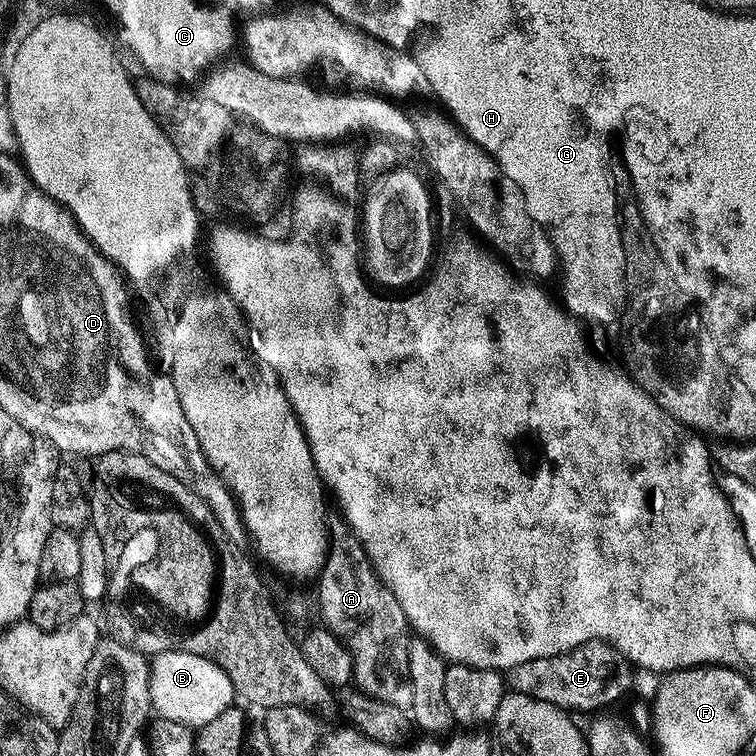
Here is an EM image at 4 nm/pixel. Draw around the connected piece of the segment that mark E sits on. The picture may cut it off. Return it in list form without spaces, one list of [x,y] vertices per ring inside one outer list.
[[[591,640],[550,658],[534,658],[507,669],[506,684],[518,694],[550,702],[569,713],[592,712],[612,704],[632,684],[633,665],[601,640]]]

